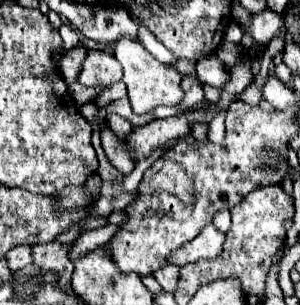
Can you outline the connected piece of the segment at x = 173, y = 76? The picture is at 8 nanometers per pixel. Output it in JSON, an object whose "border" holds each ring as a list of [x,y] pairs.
{"border":[[[123,38],[123,40],[117,40],[115,44],[111,44],[109,50],[117,58],[117,62],[123,66],[123,82],[127,86],[129,100],[131,100],[135,114],[147,114],[157,106],[177,106],[183,100],[181,74],[173,66],[167,66],[167,64],[155,60],[141,42]]]}

